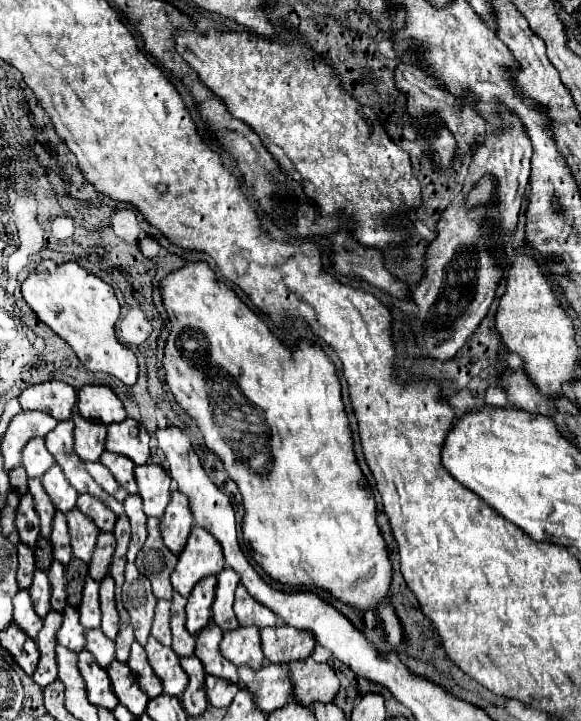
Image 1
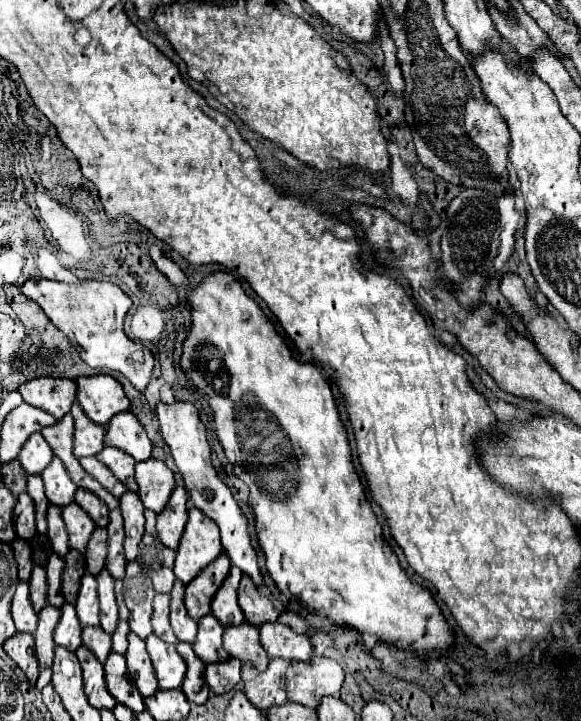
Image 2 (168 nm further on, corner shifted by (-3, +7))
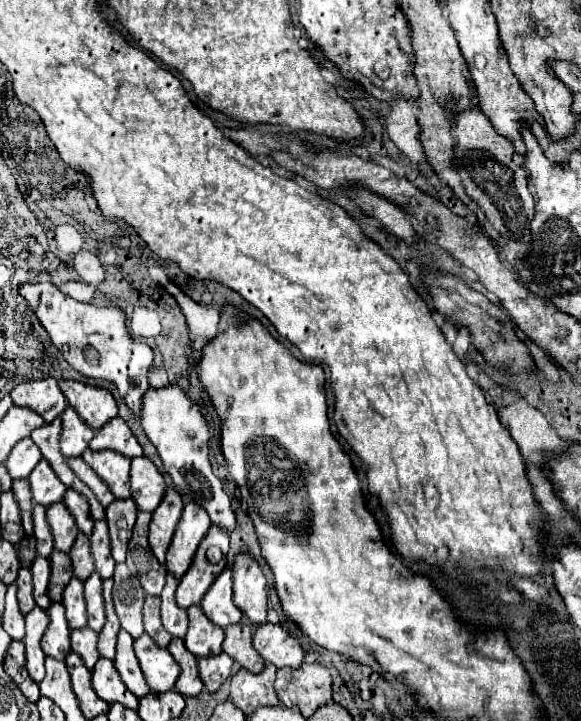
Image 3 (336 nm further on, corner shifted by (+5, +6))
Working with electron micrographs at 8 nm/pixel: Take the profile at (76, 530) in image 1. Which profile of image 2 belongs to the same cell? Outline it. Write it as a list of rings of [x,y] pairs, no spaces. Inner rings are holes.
[[[72,502],[62,508],[62,520],[64,520],[68,536],[70,536],[70,548],[84,552],[94,528],[96,528],[92,524],[90,516],[86,516],[86,512],[82,512],[82,508],[76,502]]]

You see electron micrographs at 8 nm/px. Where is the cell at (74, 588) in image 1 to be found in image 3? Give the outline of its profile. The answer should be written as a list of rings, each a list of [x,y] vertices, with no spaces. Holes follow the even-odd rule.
[[[54,551],[52,557],[50,557],[50,567],[52,567],[52,573],[50,573],[48,595],[50,595],[52,601],[60,603],[62,601],[62,591],[64,591],[64,587],[70,583],[72,575],[74,575],[70,555],[62,553],[62,551]]]

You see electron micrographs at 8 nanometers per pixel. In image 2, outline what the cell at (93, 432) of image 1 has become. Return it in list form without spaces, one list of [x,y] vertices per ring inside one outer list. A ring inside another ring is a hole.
[[[78,402],[72,404],[72,418],[74,418],[74,456],[96,456],[104,448],[104,426],[94,424]]]

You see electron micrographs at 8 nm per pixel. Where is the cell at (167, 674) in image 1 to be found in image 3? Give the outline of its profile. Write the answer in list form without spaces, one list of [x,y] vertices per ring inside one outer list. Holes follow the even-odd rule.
[[[142,633],[134,641],[134,651],[140,661],[142,673],[146,677],[146,683],[152,693],[164,693],[172,691],[174,683],[180,675],[180,667],[174,661],[174,657],[168,653],[168,649],[158,647],[148,633]]]

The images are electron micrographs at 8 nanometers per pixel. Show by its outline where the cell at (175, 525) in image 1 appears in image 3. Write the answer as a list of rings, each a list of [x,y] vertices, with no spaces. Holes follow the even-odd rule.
[[[168,489],[162,503],[158,505],[158,509],[152,513],[152,521],[150,521],[150,547],[156,555],[156,559],[160,563],[164,563],[168,545],[172,541],[172,535],[176,531],[176,525],[180,521],[182,515],[182,497],[178,491]]]

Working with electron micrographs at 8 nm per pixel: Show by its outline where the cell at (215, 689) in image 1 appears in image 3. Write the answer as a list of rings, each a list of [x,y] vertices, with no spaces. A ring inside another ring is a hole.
[[[226,653],[214,655],[214,657],[202,657],[198,659],[198,669],[200,669],[200,679],[204,687],[214,693],[218,687],[230,677],[232,671],[232,659]]]

